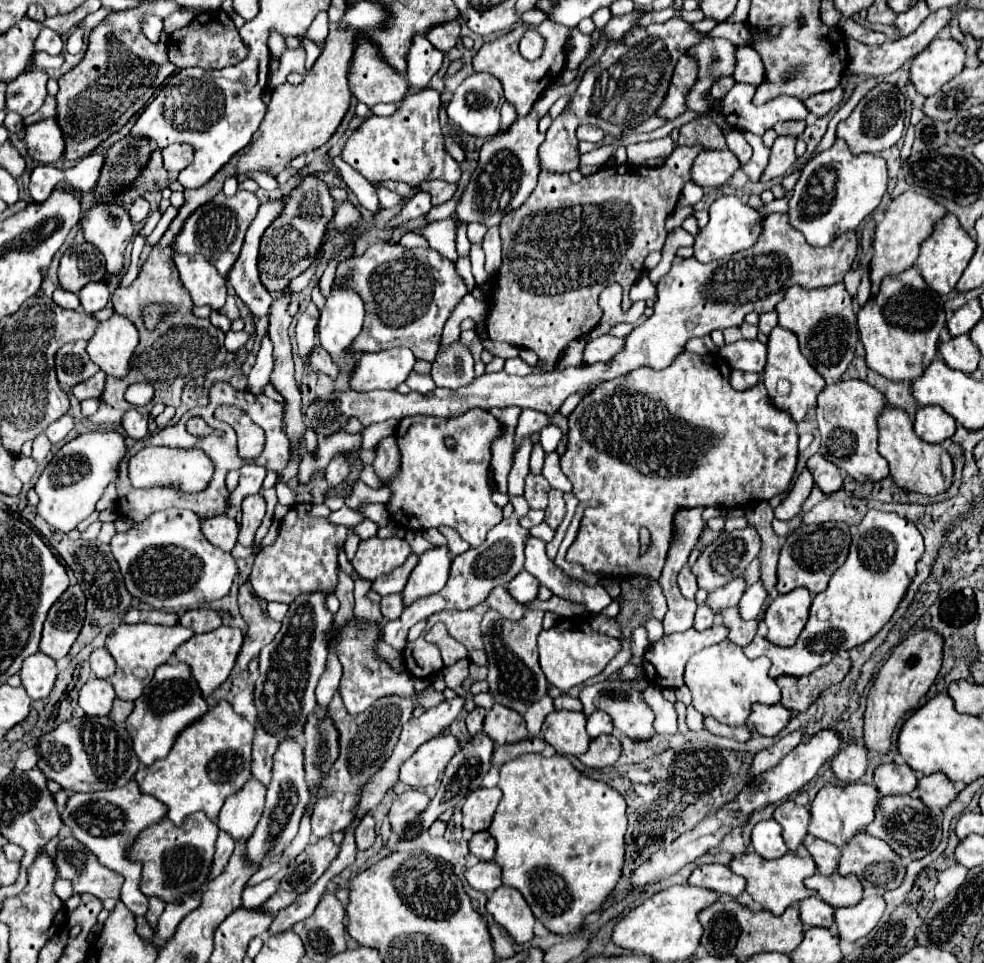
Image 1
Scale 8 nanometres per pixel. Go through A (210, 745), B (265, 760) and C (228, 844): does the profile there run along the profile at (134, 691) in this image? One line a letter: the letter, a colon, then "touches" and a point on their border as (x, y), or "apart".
A: apart
B: apart
C: apart

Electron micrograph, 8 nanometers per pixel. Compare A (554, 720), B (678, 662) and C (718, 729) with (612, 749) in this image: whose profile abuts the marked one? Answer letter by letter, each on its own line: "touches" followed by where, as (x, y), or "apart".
A: touches (587, 748)
B: apart
C: apart

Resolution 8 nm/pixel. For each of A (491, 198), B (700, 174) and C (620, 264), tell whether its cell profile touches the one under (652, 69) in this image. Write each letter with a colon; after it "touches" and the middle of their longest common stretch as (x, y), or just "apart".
A: touches (595, 63)
B: apart
C: touches (554, 172)

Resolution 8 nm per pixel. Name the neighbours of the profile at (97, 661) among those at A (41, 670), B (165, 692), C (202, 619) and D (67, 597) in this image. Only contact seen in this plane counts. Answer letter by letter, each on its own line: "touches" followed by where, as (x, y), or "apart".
A: apart
B: apart
C: apart
D: apart

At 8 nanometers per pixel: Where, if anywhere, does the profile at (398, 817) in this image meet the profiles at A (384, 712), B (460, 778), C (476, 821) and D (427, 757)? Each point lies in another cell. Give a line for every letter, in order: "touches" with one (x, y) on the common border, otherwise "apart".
A: apart
B: touches (421, 812)
C: apart
D: touches (416, 788)

